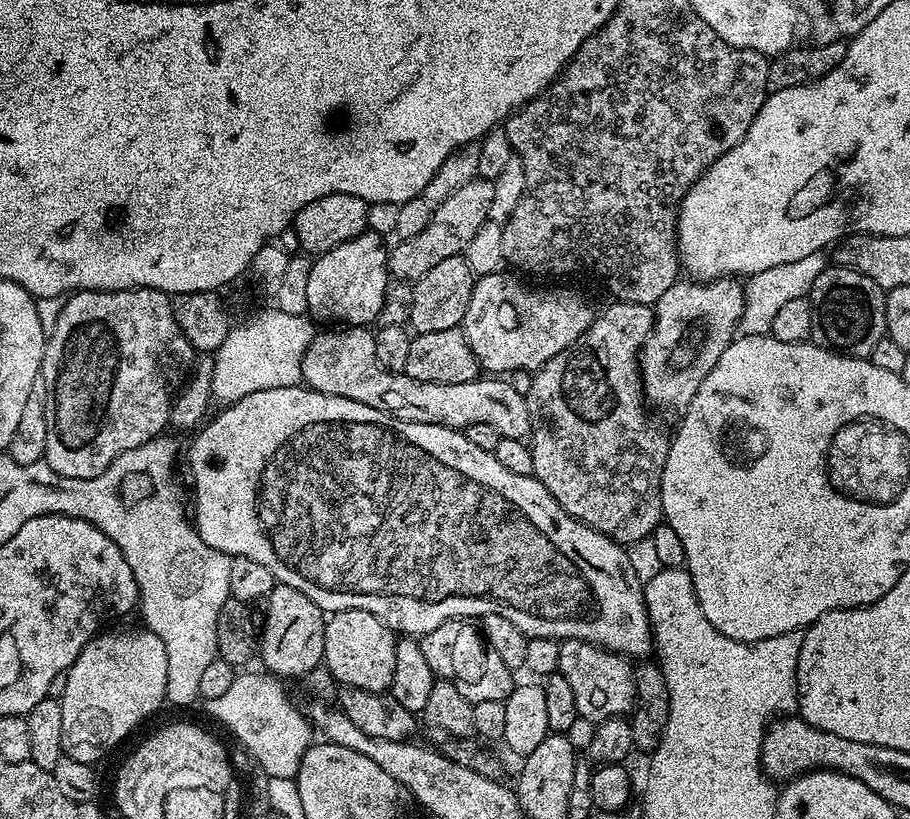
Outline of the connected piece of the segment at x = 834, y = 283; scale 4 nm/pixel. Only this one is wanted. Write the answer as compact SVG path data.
M826 266L818 278L814 278L814 286L810 293L812 301L812 338L811 343L830 352L838 352L842 356L871 357L874 346L886 334L886 306L884 305L885 289L878 287L866 274L858 274L849 268Z

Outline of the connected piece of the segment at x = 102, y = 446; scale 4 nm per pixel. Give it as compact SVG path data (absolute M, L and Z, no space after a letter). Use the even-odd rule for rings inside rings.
M138 288L131 292L74 292L61 304L64 305L60 308L60 317L57 318L53 328L51 325L50 335L44 346L42 378L48 383L48 417L43 463L49 464L59 476L89 480L100 476L102 470L106 470L110 462L114 462L114 458L118 458L126 450L134 450L134 446L150 442L169 427L174 394L180 392L182 385L188 380L198 353L179 329L172 309L172 296L167 292L159 292L153 288Z

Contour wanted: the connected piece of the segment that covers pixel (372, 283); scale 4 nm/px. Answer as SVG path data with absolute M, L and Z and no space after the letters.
M365 230L350 242L334 246L334 250L315 257L306 289L307 315L313 321L325 320L328 326L368 326L382 310L386 288L390 281L388 270L389 245L377 232Z

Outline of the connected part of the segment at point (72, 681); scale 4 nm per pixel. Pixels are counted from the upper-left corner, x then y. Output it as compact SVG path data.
M139 630L140 632L107 632L101 631L94 637L82 650L82 654L78 654L78 658L68 668L68 679L66 692L59 698L62 706L62 746L64 747L64 755L69 756L74 762L82 762L83 764L99 765L99 760L103 758L107 752L112 752L147 716L152 716L163 705L166 700L166 666L168 659L166 658L166 646L162 646L162 638L158 638L158 634L147 630Z

